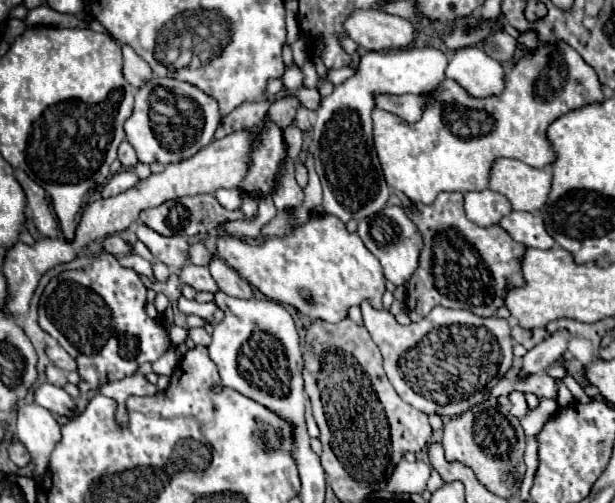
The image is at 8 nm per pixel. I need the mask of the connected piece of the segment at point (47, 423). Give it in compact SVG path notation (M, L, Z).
M34 402L20 404L16 412L16 436L32 456L34 478L40 478L46 472L54 444L60 438L60 424L50 410Z

